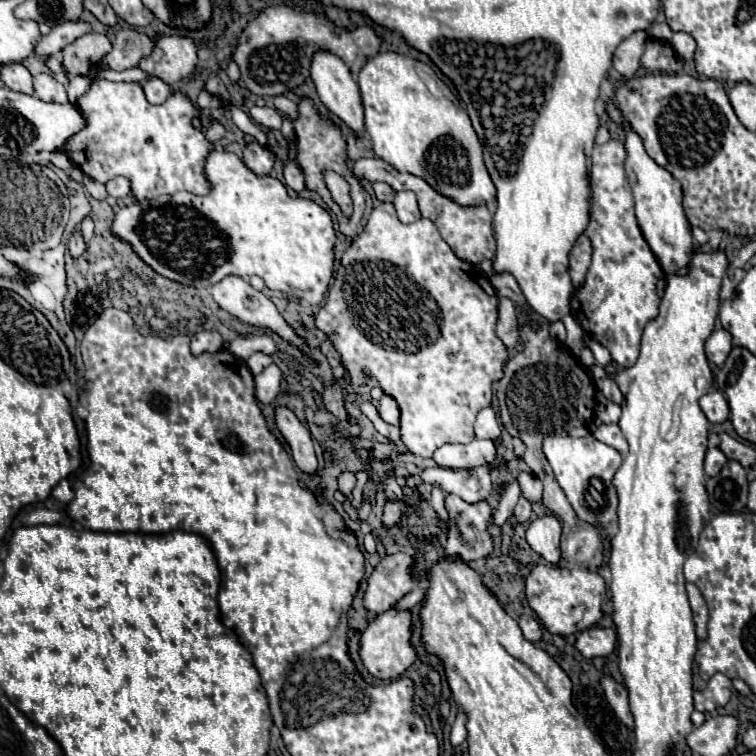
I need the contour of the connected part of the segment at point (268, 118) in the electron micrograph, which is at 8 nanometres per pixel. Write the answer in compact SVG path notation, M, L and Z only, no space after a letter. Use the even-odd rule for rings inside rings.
M253 105L249 109L249 115L251 115L253 121L257 121L263 127L273 127L273 129L281 127L281 113L277 109L273 109L273 107L257 107L257 105Z

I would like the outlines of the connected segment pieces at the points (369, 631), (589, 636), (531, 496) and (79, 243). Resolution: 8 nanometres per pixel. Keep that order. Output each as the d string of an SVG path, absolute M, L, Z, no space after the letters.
M389 609L381 615L377 615L367 629L361 635L359 641L359 655L361 661L365 665L365 669L383 681L391 681L395 677L399 677L401 673L405 673L405 669L409 665L413 665L415 661L415 651L409 643L411 639L411 613L409 611L397 611L397 609Z
M587 629L579 633L575 641L575 649L591 659L591 657L605 657L615 649L615 631L613 629Z
M521 471L519 475L517 475L517 483L519 483L519 487L521 487L521 495L527 499L527 501L531 501L531 503L537 503L537 501L541 501L541 481L533 475L533 473L529 473L529 471Z
M75 233L73 237L71 237L71 241L69 241L69 253L71 253L71 257L81 257L83 255L83 251L85 251L85 245L83 245L83 237L81 237L81 233Z

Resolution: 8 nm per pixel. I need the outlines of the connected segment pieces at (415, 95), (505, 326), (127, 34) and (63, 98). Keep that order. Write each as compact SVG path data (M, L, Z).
M385 51L367 59L367 63L357 75L357 85L361 91L361 103L365 113L365 131L371 137L371 145L377 157L387 161L401 173L411 173L425 179L435 191L457 199L457 203L493 205L493 181L485 171L481 143L477 139L475 129L471 127L471 119L461 107L459 99L427 63L401 53Z
M501 297L499 299L499 321L497 321L497 337L503 341L507 349L517 345L519 339L519 323L515 305L511 299Z
M121 29L115 39L113 51L105 57L105 63L109 63L109 67L115 71L131 69L137 67L143 57L151 55L153 47L155 41L145 33L137 33L133 29Z
M39 73L37 77L33 77L33 85L35 85L35 95L37 95L41 101L69 103L65 87L63 87L53 75L49 75L49 73Z

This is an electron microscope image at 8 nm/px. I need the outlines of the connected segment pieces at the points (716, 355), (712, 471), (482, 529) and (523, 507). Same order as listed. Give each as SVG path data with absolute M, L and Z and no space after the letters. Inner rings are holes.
M715 329L713 335L707 339L705 343L705 353L707 353L707 359L721 367L729 355L729 351L733 349L733 343L731 343L731 335L725 331L725 329Z
M709 449L705 455L705 475L713 477L717 475L717 471L721 471L721 467L727 463L727 457L723 455L721 449Z
M445 495L451 527L445 545L445 555L461 555L463 561L485 559L493 551L493 537L489 533L491 507L487 503L469 505L457 495Z
M519 501L519 505L515 507L515 511L513 511L513 515L515 515L515 519L517 519L517 523L527 523L531 517L533 511L531 511L531 503L525 503L525 501Z

